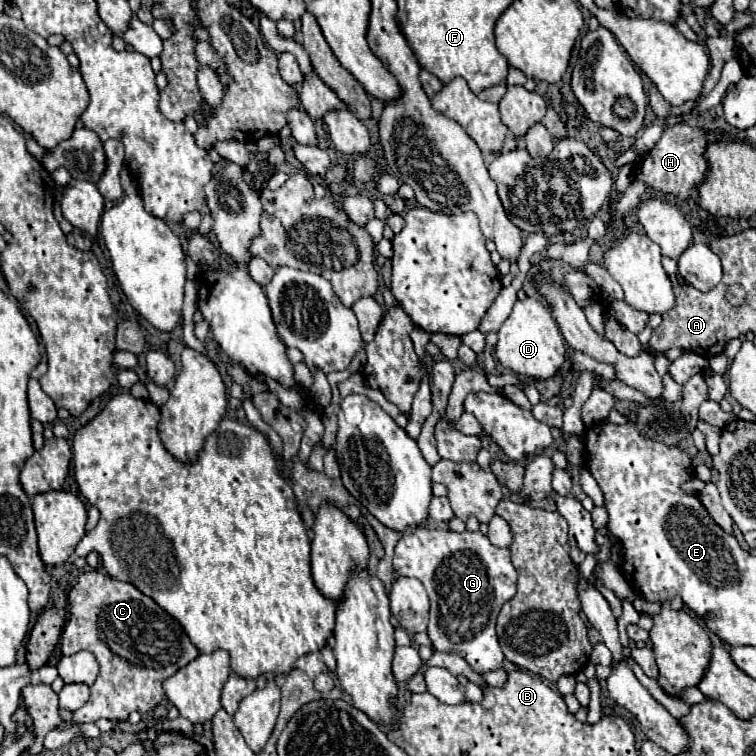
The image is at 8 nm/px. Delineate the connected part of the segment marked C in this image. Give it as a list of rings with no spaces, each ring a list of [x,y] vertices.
[[[91,570],[83,572],[77,578],[77,584],[69,592],[69,618],[61,634],[61,652],[65,656],[77,654],[81,650],[89,650],[97,656],[101,664],[101,674],[91,686],[91,696],[85,706],[73,712],[71,720],[63,720],[57,730],[67,730],[81,722],[97,722],[99,718],[107,720],[127,720],[131,712],[147,714],[163,700],[163,680],[173,676],[179,668],[187,666],[191,660],[199,656],[199,650],[193,646],[181,624],[169,616],[153,598],[139,592],[129,582],[113,580],[107,572]]]

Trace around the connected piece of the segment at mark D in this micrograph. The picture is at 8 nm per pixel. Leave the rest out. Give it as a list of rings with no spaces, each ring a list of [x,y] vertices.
[[[533,298],[517,300],[513,306],[513,312],[501,324],[497,336],[499,336],[499,342],[495,346],[495,358],[503,368],[511,370],[517,376],[551,378],[565,362],[567,346],[561,336],[561,330],[555,318],[551,316],[549,308],[543,306],[539,300],[533,300]]]

